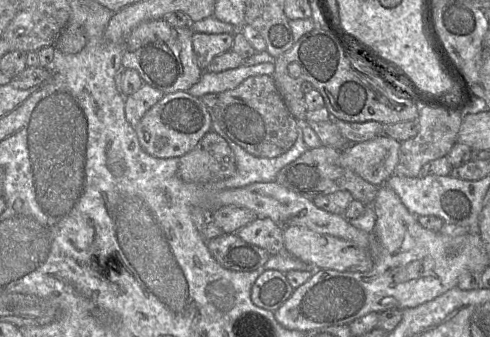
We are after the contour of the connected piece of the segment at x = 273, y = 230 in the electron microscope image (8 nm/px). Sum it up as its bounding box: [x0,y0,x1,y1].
[236,217,284,255]

